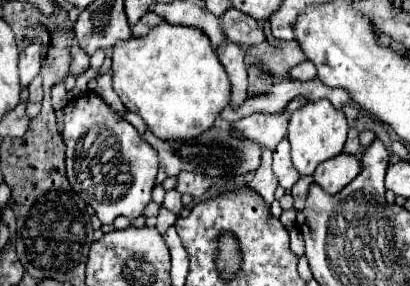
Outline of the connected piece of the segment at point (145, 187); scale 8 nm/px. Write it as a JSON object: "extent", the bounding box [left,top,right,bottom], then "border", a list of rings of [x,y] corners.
{"extent":[62,91,156,223],"border":[[[86,91],[82,97],[70,101],[64,113],[62,137],[66,141],[66,169],[74,191],[96,211],[102,223],[112,223],[118,215],[128,219],[140,217],[156,185],[156,151],[128,121],[118,119],[94,91]]]}

